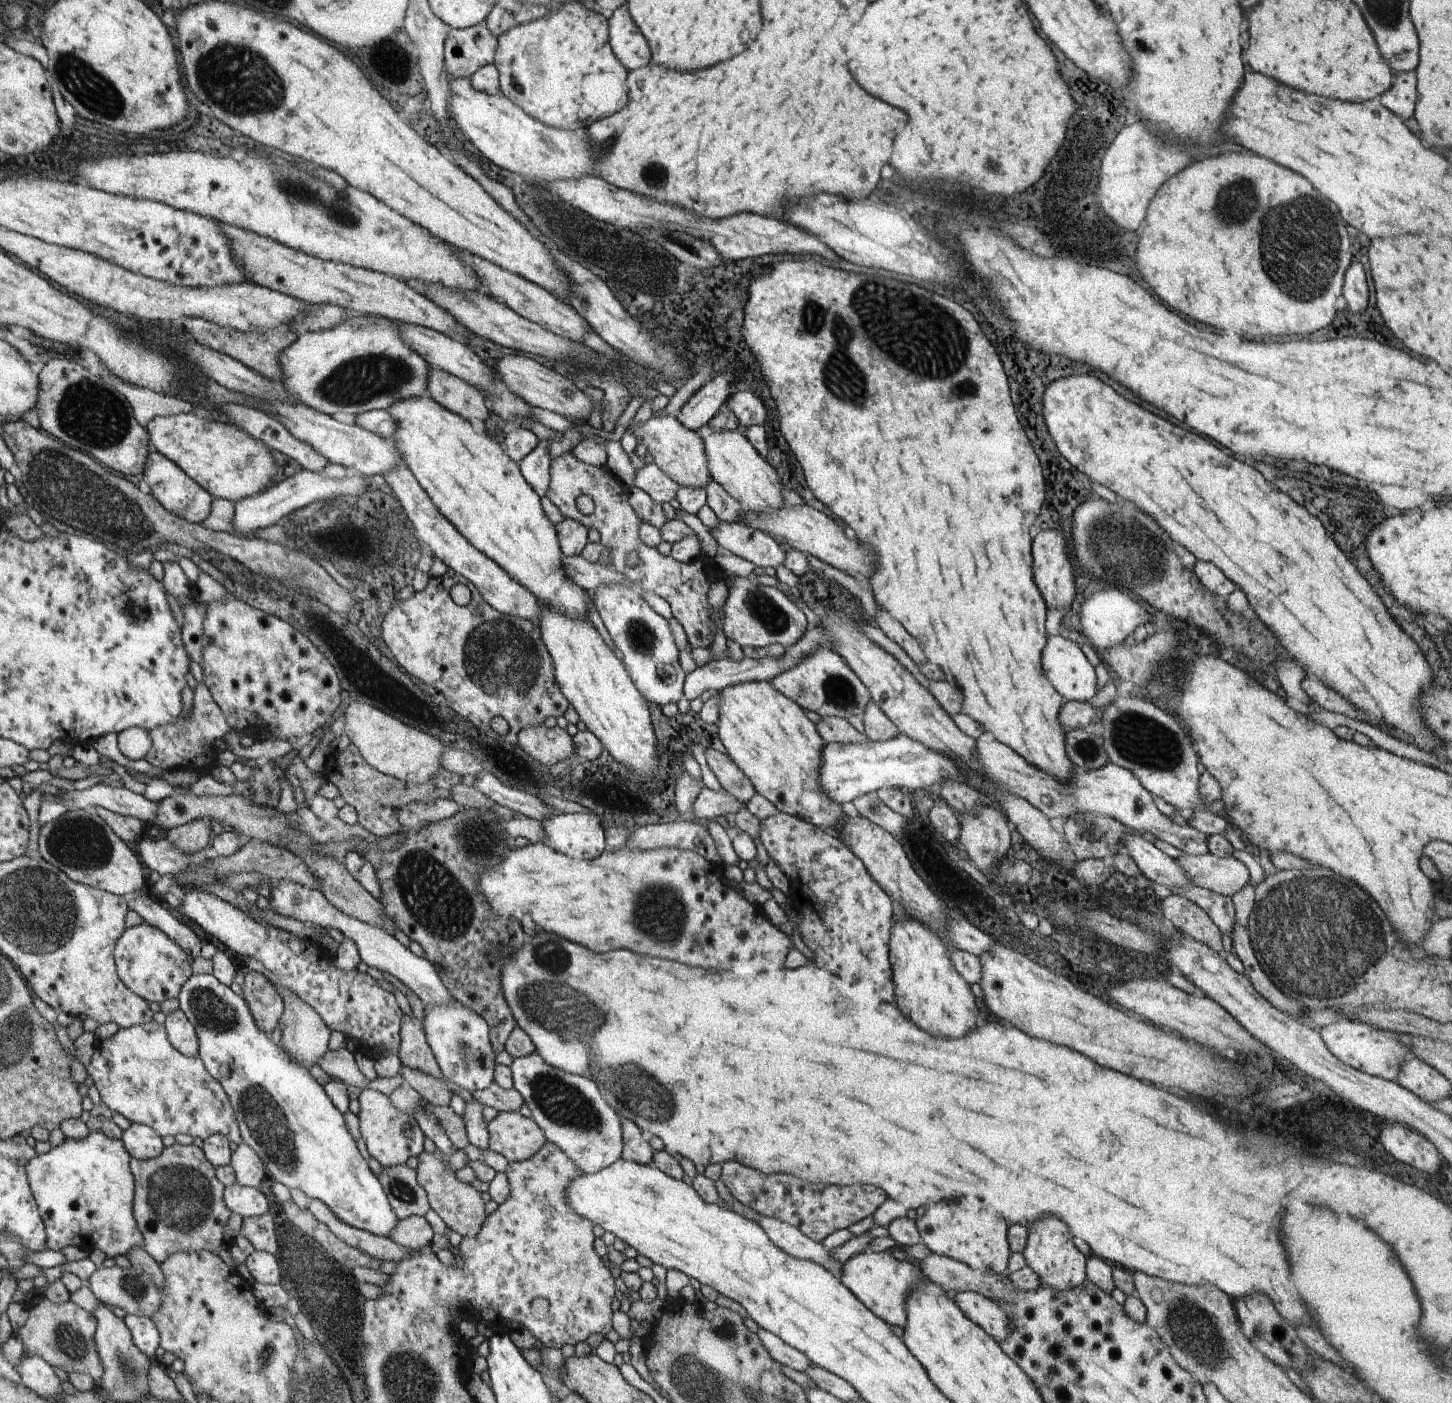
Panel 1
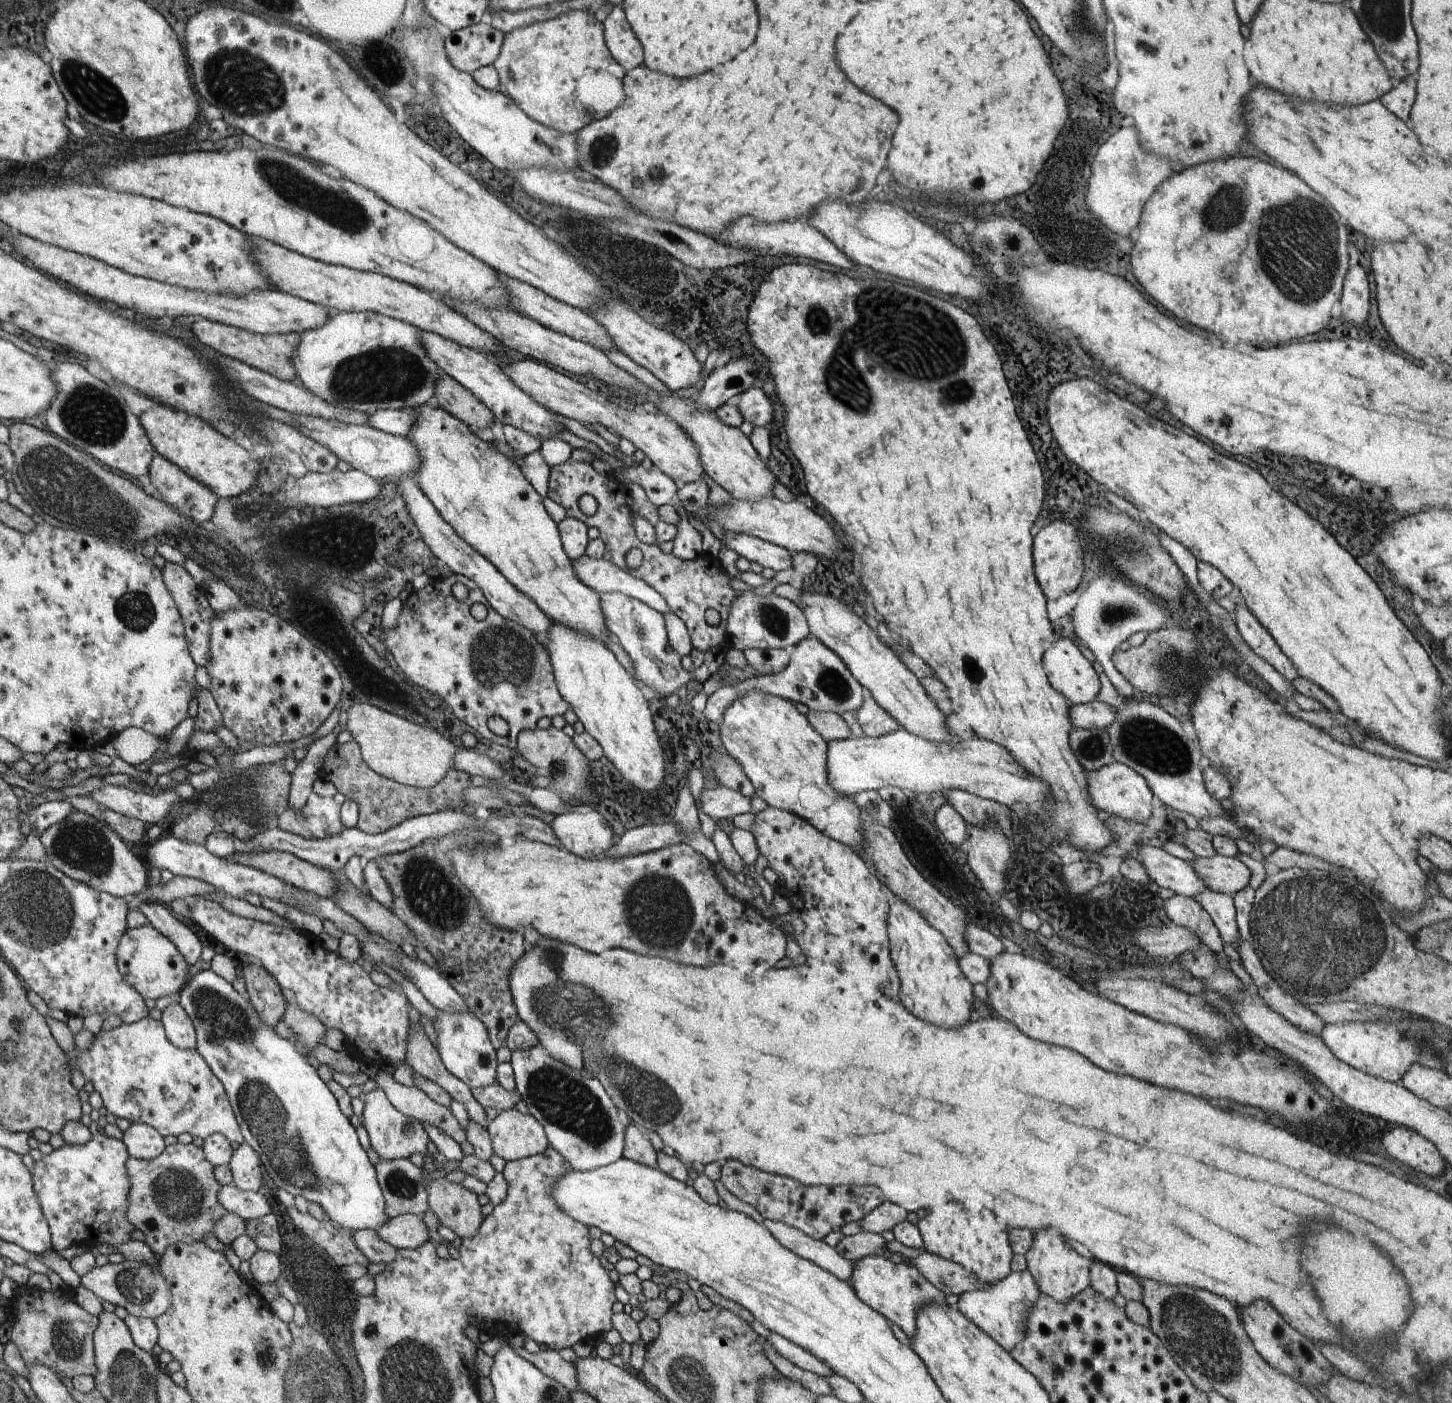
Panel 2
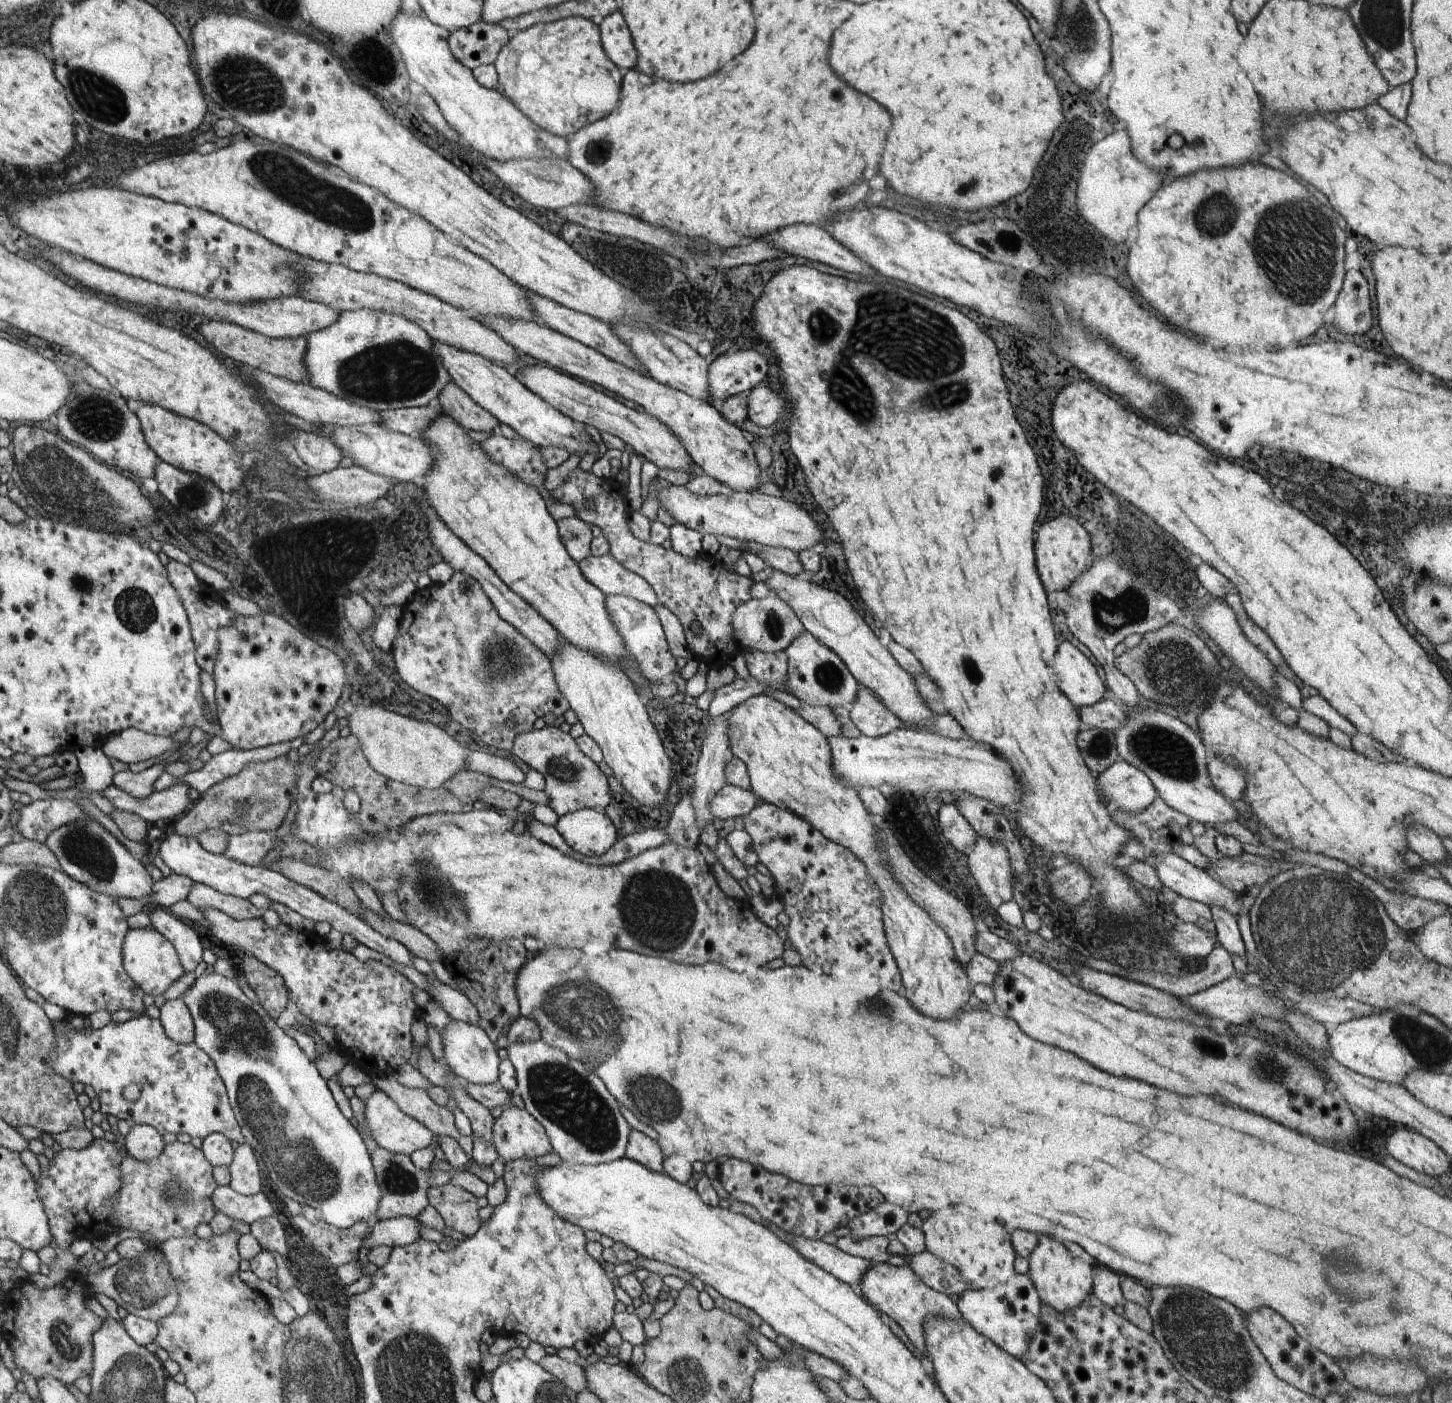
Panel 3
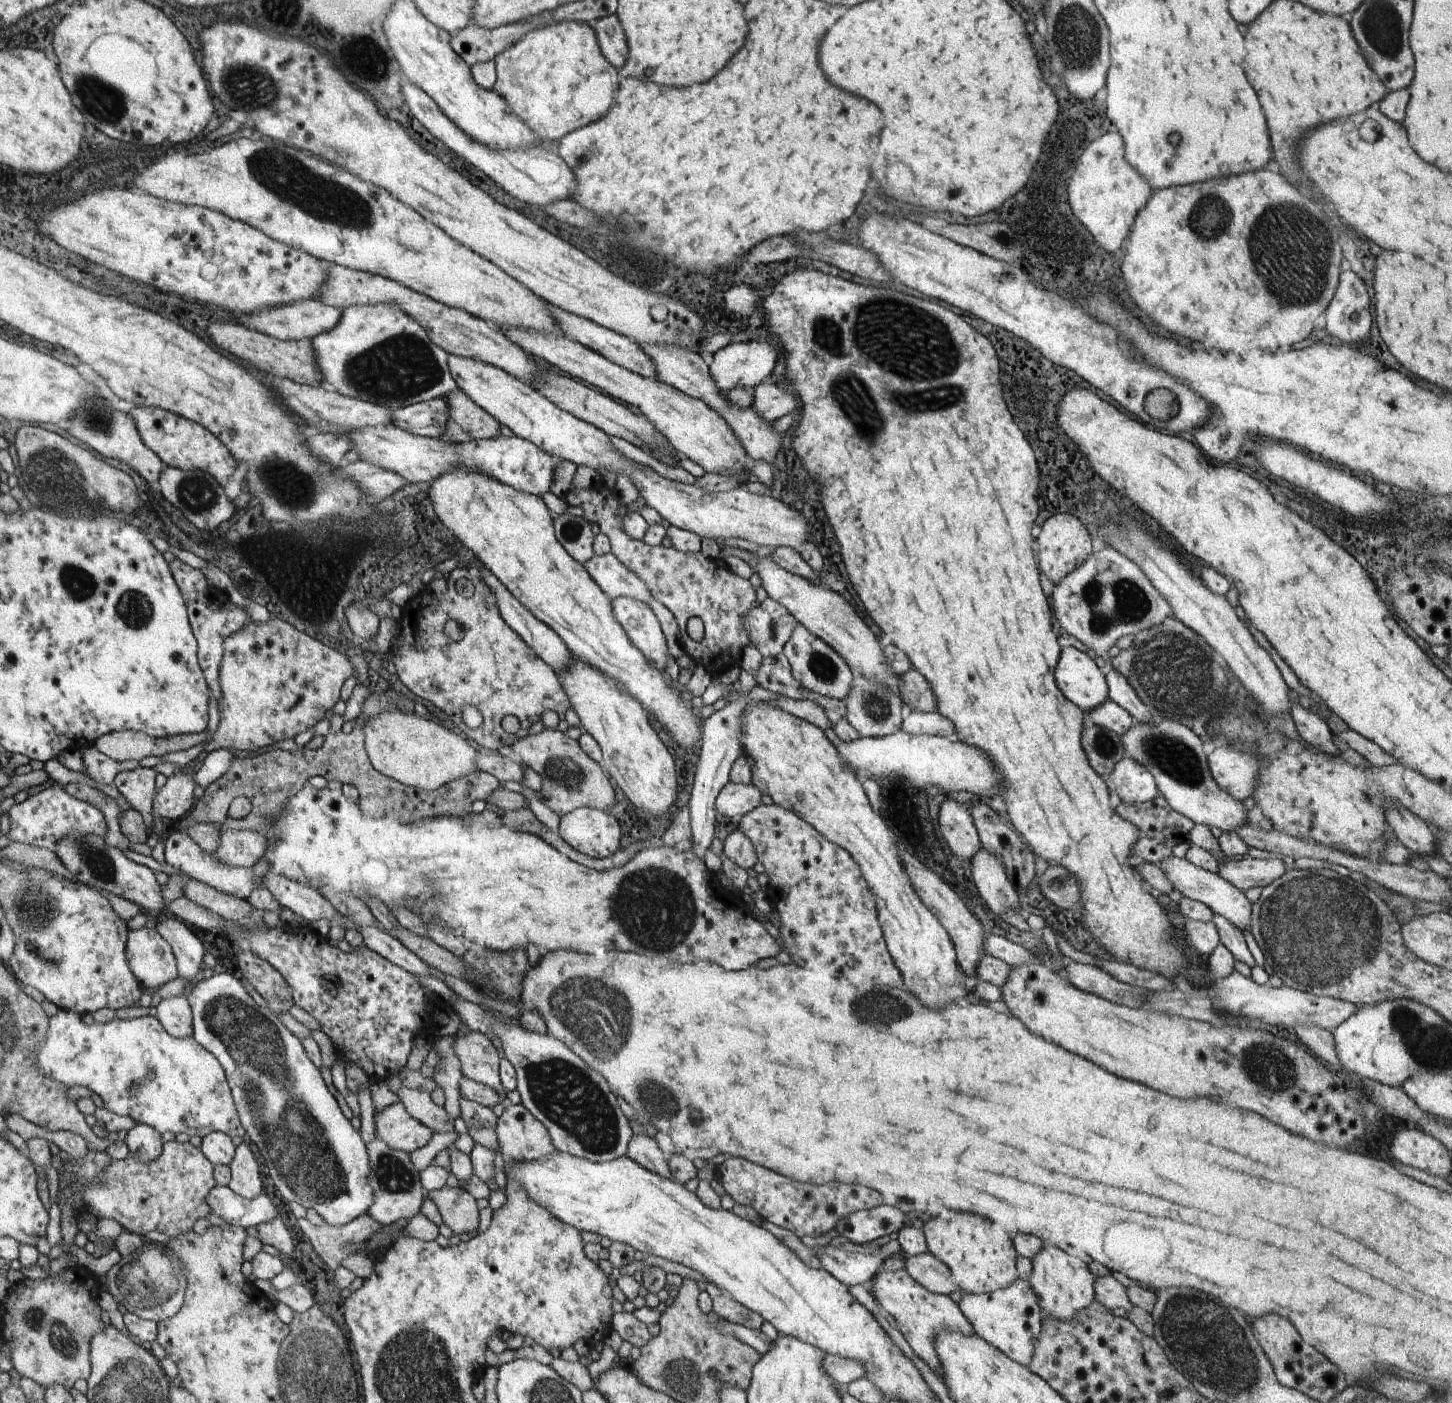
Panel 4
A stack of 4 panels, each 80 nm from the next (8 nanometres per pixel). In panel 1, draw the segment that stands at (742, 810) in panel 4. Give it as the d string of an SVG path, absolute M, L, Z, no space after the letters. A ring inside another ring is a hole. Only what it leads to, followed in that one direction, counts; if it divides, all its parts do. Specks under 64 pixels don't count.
M707 787L698 795L692 805L694 820L699 818L716 819L718 816L726 814L736 814L737 810L746 807L742 805L734 796L724 792L715 792Z

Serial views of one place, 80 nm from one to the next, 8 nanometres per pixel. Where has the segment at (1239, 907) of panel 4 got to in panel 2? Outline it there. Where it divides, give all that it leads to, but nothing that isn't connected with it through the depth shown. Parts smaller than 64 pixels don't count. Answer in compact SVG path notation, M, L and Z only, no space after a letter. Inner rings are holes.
M1141 845L1135 858L1159 887L1170 888L1177 895L1195 898L1208 889L1189 863L1172 856L1161 847Z

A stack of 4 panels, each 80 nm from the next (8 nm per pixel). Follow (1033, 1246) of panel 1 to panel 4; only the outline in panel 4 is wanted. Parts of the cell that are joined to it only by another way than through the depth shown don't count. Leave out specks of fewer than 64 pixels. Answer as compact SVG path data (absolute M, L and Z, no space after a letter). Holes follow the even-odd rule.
M1043 1242L1031 1261L1033 1267L1029 1281L1044 1314L1067 1321L1095 1300L1095 1276L1079 1257L1066 1253L1052 1243Z

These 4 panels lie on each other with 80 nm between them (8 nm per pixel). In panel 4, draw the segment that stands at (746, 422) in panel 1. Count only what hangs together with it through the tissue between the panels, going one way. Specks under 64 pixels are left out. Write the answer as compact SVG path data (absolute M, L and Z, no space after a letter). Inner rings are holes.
M764 381L754 387L752 408L754 412L768 423L774 423L778 418L792 414L798 406L794 394L782 390L771 381Z

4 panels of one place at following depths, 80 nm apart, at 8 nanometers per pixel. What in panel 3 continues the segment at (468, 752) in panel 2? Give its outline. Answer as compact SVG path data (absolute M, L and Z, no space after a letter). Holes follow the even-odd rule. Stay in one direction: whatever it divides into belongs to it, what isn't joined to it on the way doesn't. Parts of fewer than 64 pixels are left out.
M478 750L470 751L466 757L465 768L504 782L522 783L525 777L523 770L520 770L511 760Z

